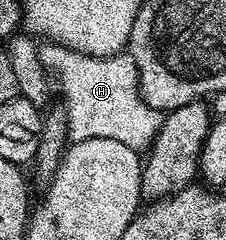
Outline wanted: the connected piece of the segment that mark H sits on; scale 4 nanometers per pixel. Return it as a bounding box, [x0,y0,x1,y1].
[57,48,162,151]

